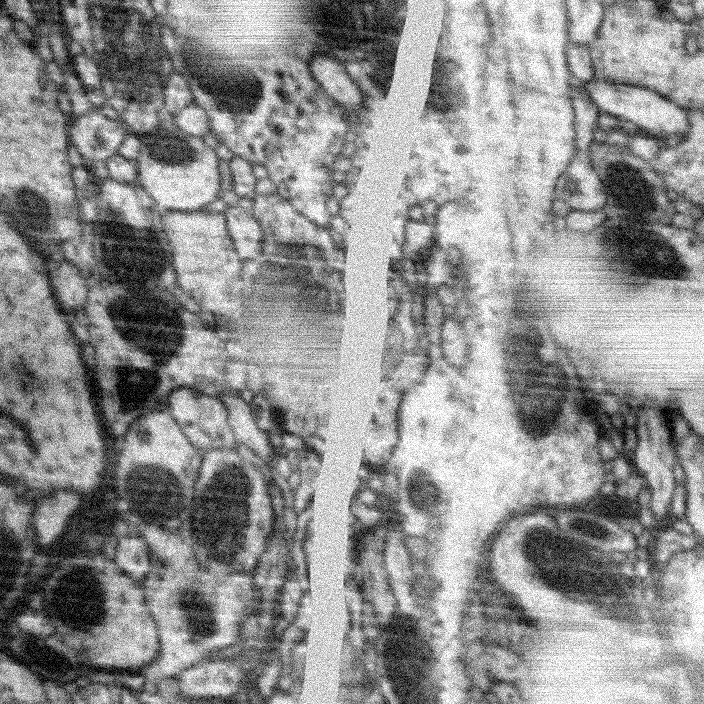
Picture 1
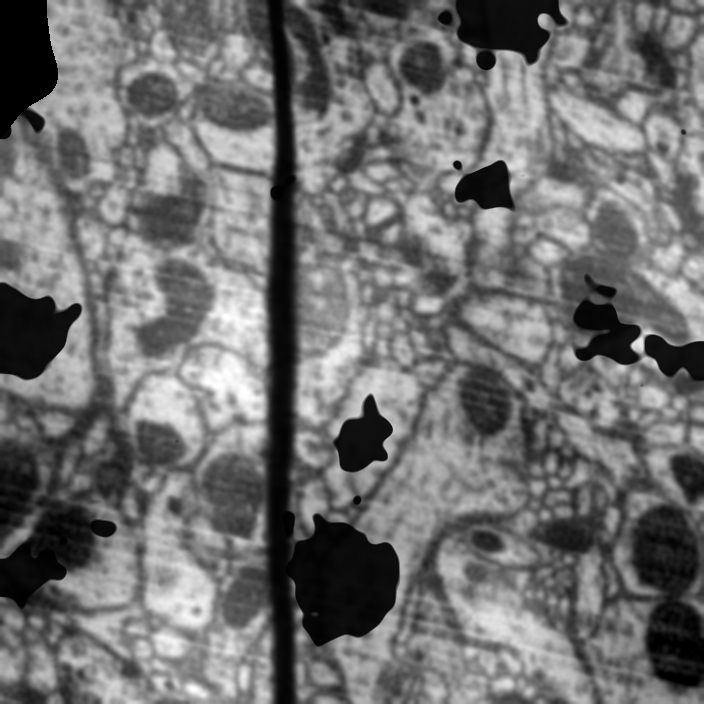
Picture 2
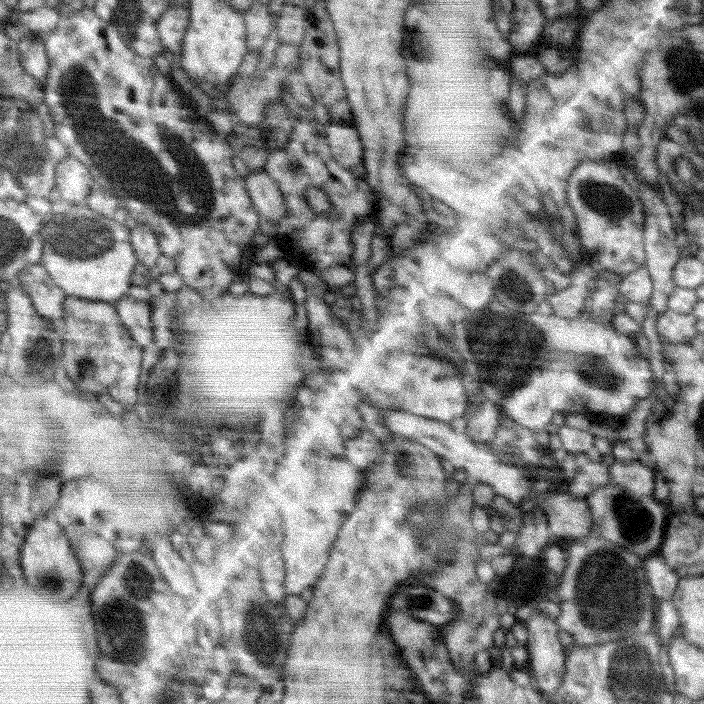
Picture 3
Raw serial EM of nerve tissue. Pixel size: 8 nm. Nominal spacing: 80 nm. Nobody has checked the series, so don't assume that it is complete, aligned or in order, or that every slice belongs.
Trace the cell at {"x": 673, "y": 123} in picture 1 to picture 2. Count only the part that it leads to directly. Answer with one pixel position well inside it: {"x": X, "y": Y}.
{"x": 599, "y": 128}

